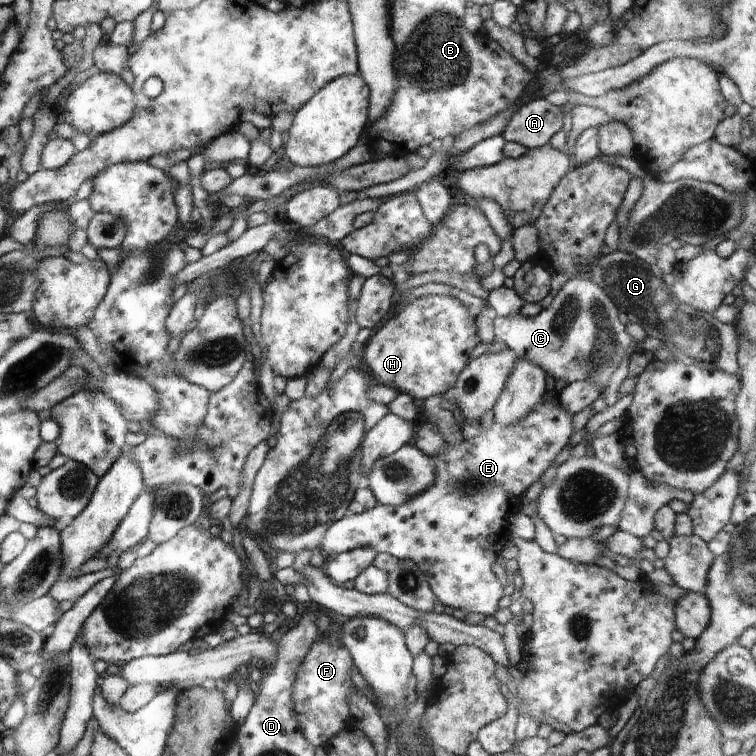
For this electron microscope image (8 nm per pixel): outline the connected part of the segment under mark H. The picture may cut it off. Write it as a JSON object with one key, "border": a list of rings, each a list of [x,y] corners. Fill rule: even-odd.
{"border":[[[426,295],[418,298],[411,298],[407,306],[402,308],[399,312],[396,312],[390,320],[383,326],[380,326],[380,330],[369,338],[364,346],[364,353],[362,361],[365,364],[366,372],[370,378],[376,380],[376,384],[382,386],[388,386],[388,388],[394,388],[396,392],[402,397],[410,397],[412,400],[417,398],[420,400],[426,400],[431,396],[443,395],[448,389],[457,384],[458,375],[462,372],[462,369],[470,364],[470,354],[474,352],[474,348],[478,346],[480,337],[478,337],[478,327],[476,327],[475,318],[470,316],[466,306],[454,295]]]}

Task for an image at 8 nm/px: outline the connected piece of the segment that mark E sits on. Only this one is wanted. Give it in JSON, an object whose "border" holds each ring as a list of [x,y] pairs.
{"border":[[[557,397],[552,404],[545,401],[537,404],[535,410],[516,425],[502,427],[494,421],[488,430],[481,424],[477,425],[480,426],[478,436],[456,446],[446,444],[444,454],[430,457],[435,466],[435,483],[415,499],[399,507],[378,503],[373,509],[359,515],[346,514],[332,524],[321,542],[320,552],[324,558],[334,558],[340,553],[364,547],[391,554],[399,560],[412,561],[428,574],[427,581],[437,602],[466,613],[480,612],[492,616],[499,609],[498,602],[503,596],[503,587],[492,571],[492,564],[501,556],[506,542],[511,540],[509,518],[522,512],[522,496],[549,468],[574,431],[572,417],[562,410]]]}

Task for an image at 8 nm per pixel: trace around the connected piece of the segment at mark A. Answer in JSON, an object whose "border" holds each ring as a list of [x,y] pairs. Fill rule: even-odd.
{"border":[[[542,97],[524,102],[508,119],[501,135],[505,142],[535,149],[548,144],[561,129],[562,109]]]}

